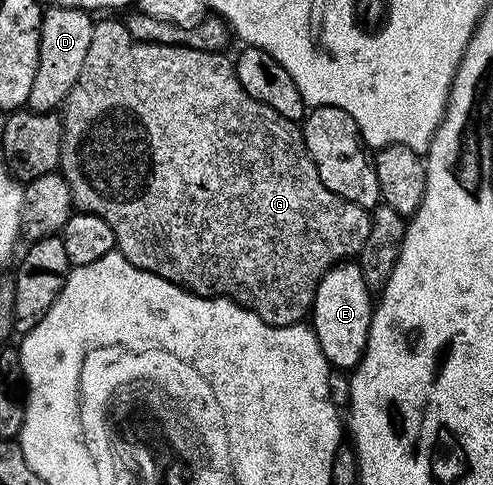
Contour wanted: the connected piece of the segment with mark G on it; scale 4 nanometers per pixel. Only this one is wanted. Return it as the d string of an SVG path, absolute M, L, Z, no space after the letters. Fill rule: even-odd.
M102 18L95 23L92 30L92 43L88 46L88 58L84 58L80 78L76 78L76 86L72 86L66 103L60 109L62 117L62 162L60 171L72 190L75 209L80 212L91 212L100 218L104 218L104 222L108 222L108 226L112 226L112 234L116 234L117 251L121 252L124 258L128 258L128 262L132 262L132 266L136 266L142 272L151 272L168 282L179 284L181 288L186 288L189 292L196 293L197 296L225 296L226 299L234 300L240 306L252 310L257 316L264 318L264 322L268 322L272 326L292 326L293 324L303 323L311 315L314 306L314 291L316 286L320 286L320 278L324 278L324 274L333 264L341 264L347 258L357 257L358 252L364 246L364 241L368 238L368 230L370 229L370 212L356 206L356 202L348 202L348 198L340 198L340 194L332 194L332 190L328 190L324 186L324 182L320 182L320 174L316 174L316 162L312 162L312 158L308 154L301 127L295 121L284 118L284 114L276 114L276 110L272 110L272 106L264 106L264 102L256 102L256 98L252 98L252 94L248 94L248 90L244 90L244 86L240 86L240 78L236 78L234 60L231 57L226 57L228 55L222 52L205 52L204 50L186 47L183 44L158 45L152 42L137 41L125 28L121 19L106 19L110 18Z

